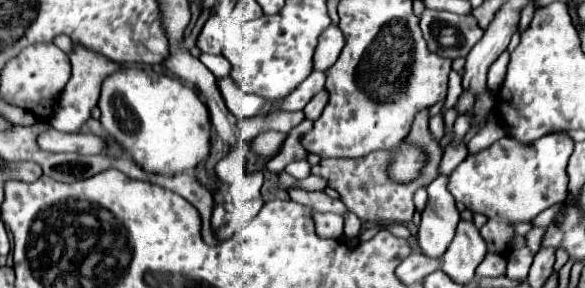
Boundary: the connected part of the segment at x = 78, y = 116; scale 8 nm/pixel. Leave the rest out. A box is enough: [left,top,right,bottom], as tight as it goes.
[50,42,122,132]

